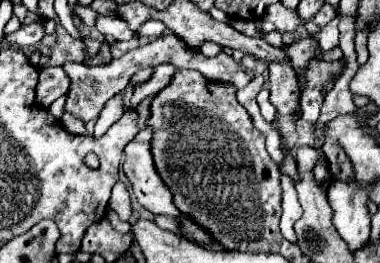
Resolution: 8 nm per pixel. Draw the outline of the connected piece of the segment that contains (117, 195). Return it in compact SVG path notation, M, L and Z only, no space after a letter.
M118 181L118 183L114 185L108 207L114 209L122 221L130 221L130 219L132 219L134 211L132 211L130 193L128 193L128 189L126 189L126 185L124 185L122 181Z

